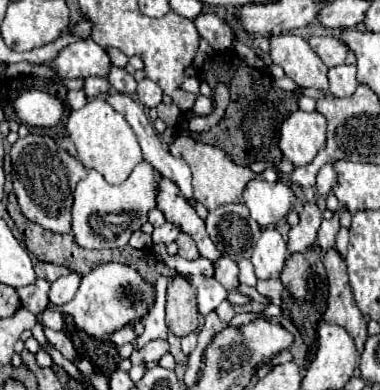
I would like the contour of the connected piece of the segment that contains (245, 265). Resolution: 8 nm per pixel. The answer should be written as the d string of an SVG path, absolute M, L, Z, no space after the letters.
M241 260L237 266L239 266L239 282L247 284L247 286L255 286L257 278L253 272L253 264L249 260Z

